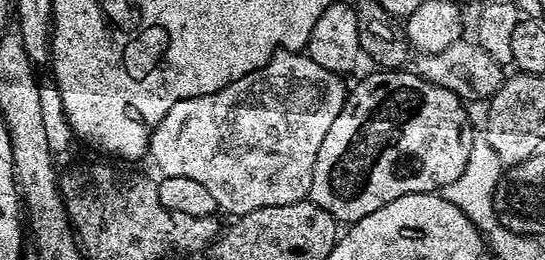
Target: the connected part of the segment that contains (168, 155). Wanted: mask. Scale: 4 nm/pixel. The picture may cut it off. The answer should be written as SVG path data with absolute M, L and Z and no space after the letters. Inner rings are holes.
M280 51L271 61L262 66L261 69L255 69L250 75L222 87L222 91L202 95L201 97L191 97L185 101L179 101L170 109L161 121L155 122L154 128L150 133L150 157L156 160L159 171L166 177L181 177L182 179L195 179L197 183L202 183L210 195L214 195L217 206L221 210L239 215L258 211L258 207L278 207L286 203L302 201L308 197L308 192L312 186L312 176L314 175L314 163L318 159L318 147L322 147L322 139L326 139L326 131L330 131L330 123L338 119L338 111L342 111L345 99L348 98L349 90L344 89L345 78L338 73L326 71L308 56L304 51Z

